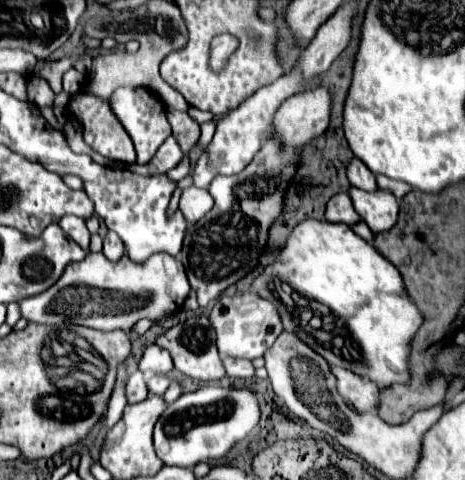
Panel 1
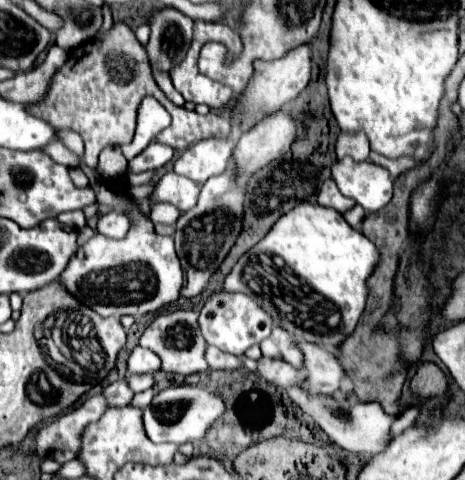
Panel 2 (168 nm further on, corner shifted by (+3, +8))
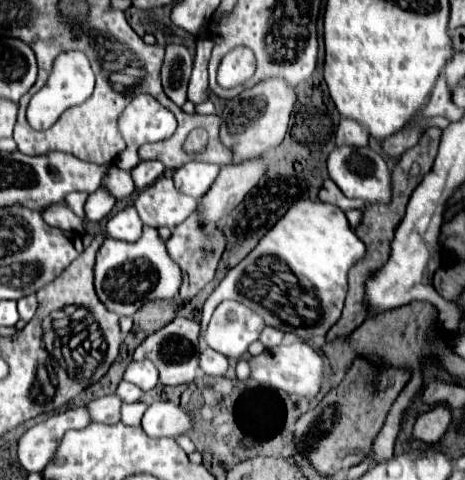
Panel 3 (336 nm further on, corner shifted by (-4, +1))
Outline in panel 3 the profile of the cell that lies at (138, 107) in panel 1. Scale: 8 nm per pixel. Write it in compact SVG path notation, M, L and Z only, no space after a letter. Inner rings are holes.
M137 95L119 119L119 131L127 143L125 151L117 157L119 169L131 171L139 161L139 147L169 139L175 133L175 115L151 95Z

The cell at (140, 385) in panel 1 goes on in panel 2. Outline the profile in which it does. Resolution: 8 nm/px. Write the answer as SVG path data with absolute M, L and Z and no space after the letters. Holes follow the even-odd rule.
M116 380L116 382L108 384L108 386L102 390L102 396L108 400L108 406L120 408L120 406L128 406L128 402L130 402L132 396L134 396L134 392L126 386L124 380Z

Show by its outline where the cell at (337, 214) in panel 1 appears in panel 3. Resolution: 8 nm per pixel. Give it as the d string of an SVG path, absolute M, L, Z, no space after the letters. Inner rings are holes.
M327 179L327 183L325 183L323 189L319 191L319 199L321 199L323 203L337 205L337 207L343 209L343 211L349 211L349 209L363 209L363 205L365 205L361 199L347 199L331 179Z

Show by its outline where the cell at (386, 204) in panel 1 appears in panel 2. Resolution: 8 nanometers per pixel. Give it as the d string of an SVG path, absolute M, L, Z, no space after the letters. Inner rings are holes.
M338 160L336 164L332 164L332 178L334 178L336 186L340 188L340 192L344 196L356 200L368 214L378 212L392 198L392 178L390 178L388 170L378 164L372 164L368 160L364 160L362 164L356 164L354 160Z

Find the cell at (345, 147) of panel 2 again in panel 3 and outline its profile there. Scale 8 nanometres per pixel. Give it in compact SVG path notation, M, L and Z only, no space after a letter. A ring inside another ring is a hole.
M341 119L337 129L337 145L349 145L349 147L369 147L369 135L367 131L349 119Z

